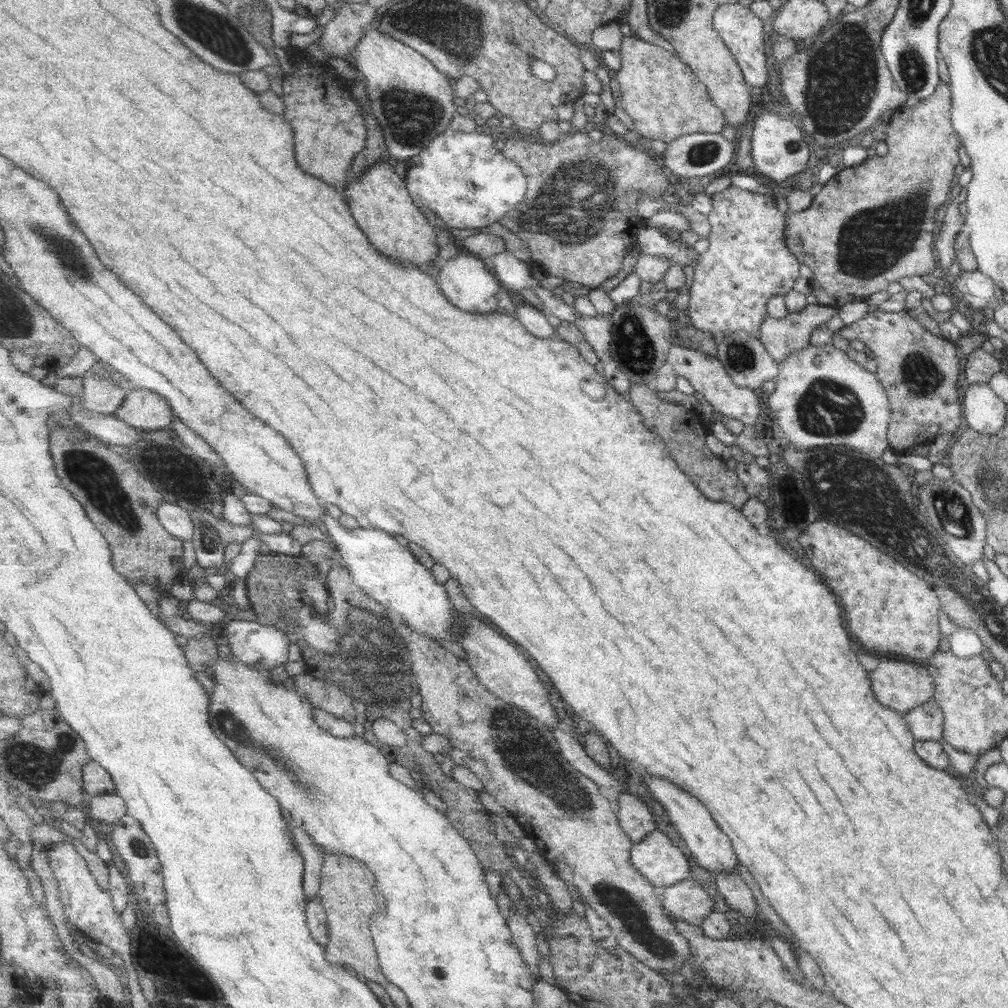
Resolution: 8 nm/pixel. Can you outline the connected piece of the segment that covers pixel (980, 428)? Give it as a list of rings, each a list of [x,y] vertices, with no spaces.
[[[972,383],[961,405],[966,424],[980,435],[995,435],[1004,426],[1007,404],[988,383]]]

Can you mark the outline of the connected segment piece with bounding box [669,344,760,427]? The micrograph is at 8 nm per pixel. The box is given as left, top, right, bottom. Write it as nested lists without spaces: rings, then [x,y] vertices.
[[[675,344],[671,348],[669,362],[676,367],[678,374],[688,379],[694,388],[704,395],[704,398],[723,416],[740,420],[745,427],[756,425],[758,416],[760,416],[756,394],[752,390],[736,386],[716,357],[708,357],[706,353],[698,349],[690,350],[690,348]]]

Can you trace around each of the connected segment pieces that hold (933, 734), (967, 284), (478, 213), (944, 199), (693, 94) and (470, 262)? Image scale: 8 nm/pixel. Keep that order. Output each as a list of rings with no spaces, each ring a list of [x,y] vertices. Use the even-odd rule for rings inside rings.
[[[933,698],[916,708],[912,708],[903,714],[903,717],[915,740],[939,742],[943,739],[945,718],[942,709]]]
[[[978,270],[962,271],[948,284],[954,284],[962,298],[974,309],[982,310],[987,306],[994,309],[1004,300],[1003,290]]]
[[[451,127],[438,136],[422,155],[408,161],[408,192],[418,207],[428,207],[447,228],[481,229],[516,210],[529,192],[528,175],[520,164],[506,157],[486,128],[474,133]]]
[[[941,85],[925,99],[920,99],[919,103],[913,106],[904,104],[893,110],[888,122],[884,142],[888,145],[888,154],[884,157],[872,153],[862,165],[845,168],[830,178],[830,181],[823,186],[820,193],[813,198],[809,208],[800,212],[788,210],[784,215],[786,220],[785,241],[790,252],[798,259],[799,263],[806,264],[814,274],[811,289],[816,292],[816,300],[820,305],[840,308],[843,303],[865,301],[874,292],[887,290],[888,285],[896,283],[904,277],[927,277],[931,276],[936,268],[934,250],[930,246],[934,244],[936,230],[936,218],[941,214],[946,204],[951,199],[950,185],[955,177],[956,166],[960,164],[958,149],[961,144],[960,136],[954,131],[951,124],[951,88]]]
[[[626,33],[622,55],[623,67],[617,75],[620,90],[623,92],[622,102],[624,110],[634,120],[636,131],[643,141],[653,139],[671,144],[686,134],[698,132],[717,134],[726,126],[723,111],[714,103],[707,85],[679,55],[630,33]]]
[[[470,252],[459,253],[458,256],[448,260],[440,272],[441,287],[444,294],[458,307],[466,312],[488,314],[499,311],[498,292],[504,284],[494,272],[488,270],[483,258]]]

